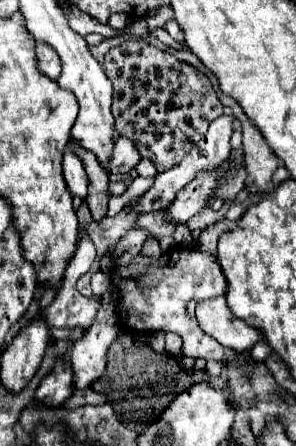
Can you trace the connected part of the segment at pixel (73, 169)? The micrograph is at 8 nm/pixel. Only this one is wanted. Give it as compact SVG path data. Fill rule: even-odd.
M65 148L65 182L67 182L67 188L73 196L79 196L85 200L87 196L87 174L85 174L85 168L81 164L81 160L69 150Z

